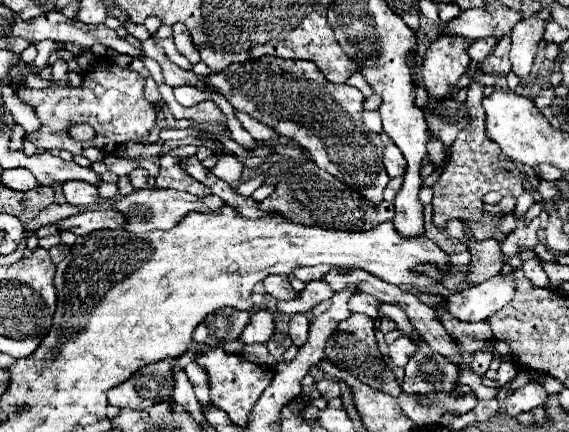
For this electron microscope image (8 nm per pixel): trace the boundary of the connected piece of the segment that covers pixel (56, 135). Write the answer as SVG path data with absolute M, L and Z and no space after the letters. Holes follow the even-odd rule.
M101 58L83 76L81 88L73 86L67 88L51 86L45 90L19 88L17 96L25 104L29 104L41 120L41 130L35 134L27 134L27 140L31 140L37 148L43 150L57 148L57 150L69 150L71 154L83 154L83 150L89 146L101 148L103 152L111 154L129 140L141 140L149 136L157 120L157 108L145 100L143 84L145 78L139 72L121 68L107 58ZM71 124L89 124L95 130L95 138L91 142L75 144L75 140L67 132Z

